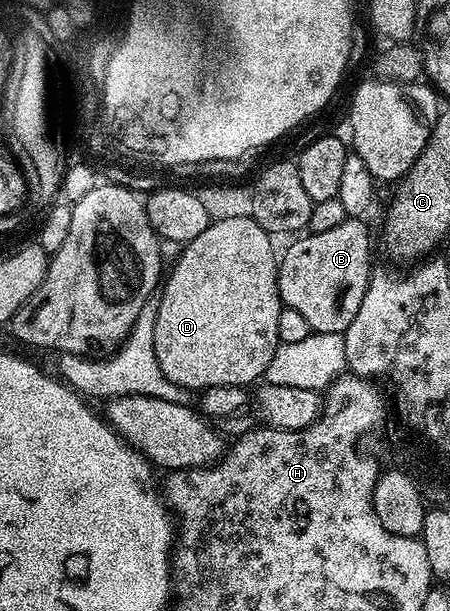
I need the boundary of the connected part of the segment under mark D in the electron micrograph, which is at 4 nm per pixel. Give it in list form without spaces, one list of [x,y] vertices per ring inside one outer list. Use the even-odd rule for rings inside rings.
[[[250,215],[227,216],[224,220],[208,223],[207,228],[197,238],[187,241],[183,252],[179,256],[179,261],[175,265],[170,265],[165,279],[161,284],[161,295],[159,299],[159,309],[156,318],[155,350],[157,362],[163,371],[165,378],[169,382],[175,383],[181,388],[188,390],[206,390],[208,388],[237,388],[240,386],[254,385],[266,373],[269,362],[273,362],[273,354],[280,346],[279,335],[277,334],[277,314],[281,307],[279,298],[279,260],[275,248],[271,245],[272,237],[267,229],[261,227],[257,221],[252,220]]]

